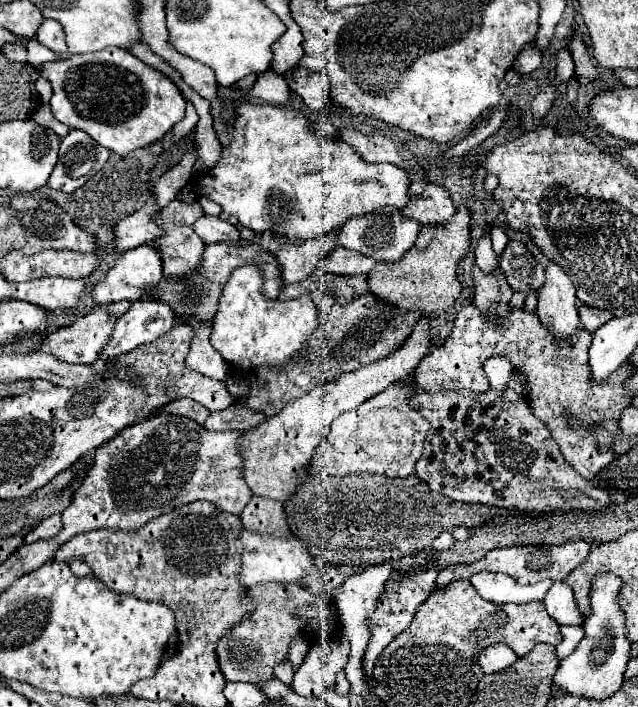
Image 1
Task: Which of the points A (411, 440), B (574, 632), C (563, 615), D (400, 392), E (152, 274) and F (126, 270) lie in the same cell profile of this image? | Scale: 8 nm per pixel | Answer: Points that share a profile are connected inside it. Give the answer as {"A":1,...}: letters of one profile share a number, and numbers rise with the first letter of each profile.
{"A":1,"B":2,"C":3,"D":1,"E":4,"F":4}

